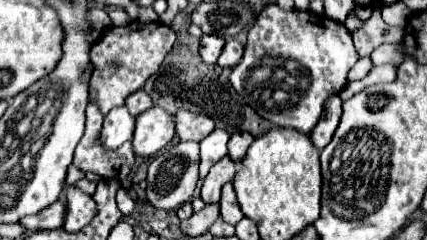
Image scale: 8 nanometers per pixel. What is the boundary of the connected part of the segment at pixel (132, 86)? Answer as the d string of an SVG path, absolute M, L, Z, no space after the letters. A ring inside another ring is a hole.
M131 22L121 28L109 28L99 42L91 48L91 62L95 64L89 98L95 102L103 114L115 106L123 106L125 98L139 90L151 74L155 74L175 42L175 30L161 22ZM119 62L121 66L115 66Z

